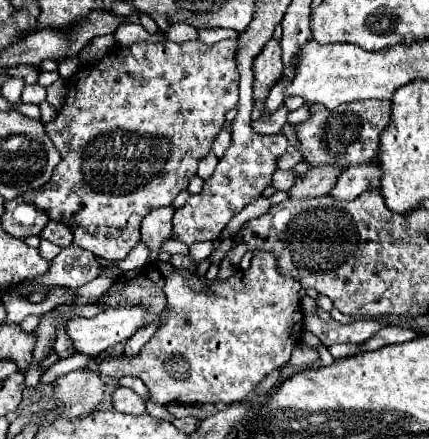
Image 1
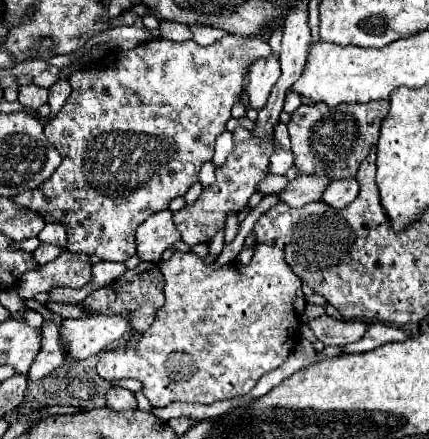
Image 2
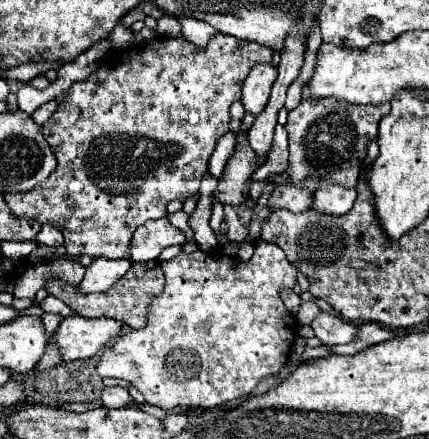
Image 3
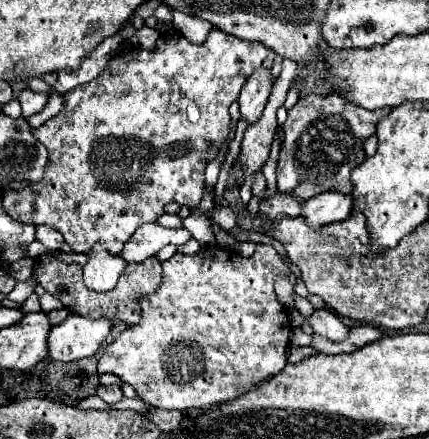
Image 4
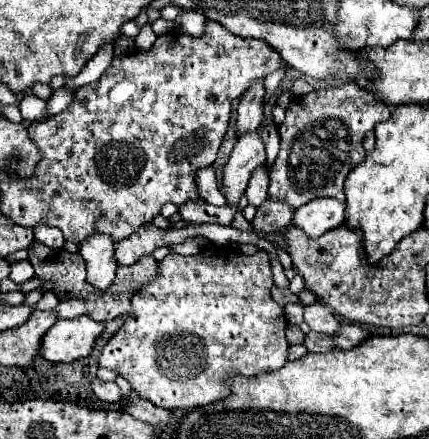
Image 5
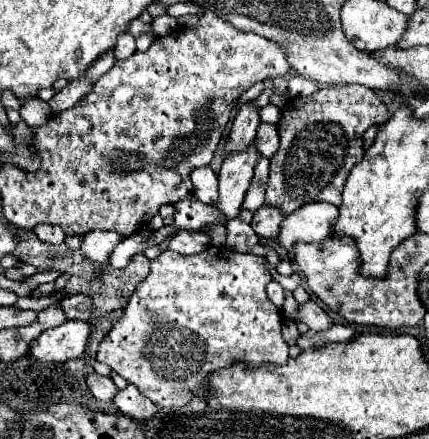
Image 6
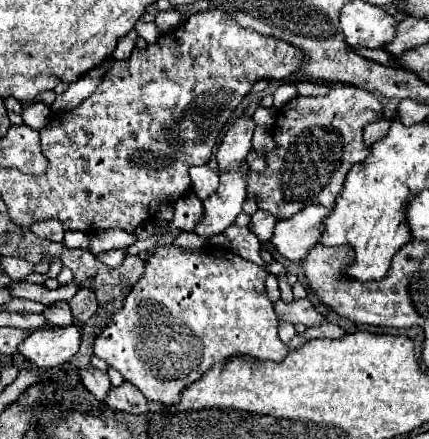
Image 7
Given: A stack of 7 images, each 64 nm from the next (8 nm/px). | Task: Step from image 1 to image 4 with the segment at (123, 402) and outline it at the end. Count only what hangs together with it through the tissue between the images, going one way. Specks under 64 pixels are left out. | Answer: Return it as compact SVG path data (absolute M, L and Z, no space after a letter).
M100 384L100 386L96 388L96 394L98 394L104 402L108 402L108 404L116 404L118 400L124 398L120 386L102 386L102 384Z

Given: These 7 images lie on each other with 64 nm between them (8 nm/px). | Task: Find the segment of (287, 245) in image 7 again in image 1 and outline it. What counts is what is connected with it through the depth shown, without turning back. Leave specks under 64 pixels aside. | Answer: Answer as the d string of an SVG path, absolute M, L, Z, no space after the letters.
M362 164L362 166L352 166L344 170L338 176L336 186L328 192L334 200L354 200L362 192L378 188L380 184L380 166L376 164Z

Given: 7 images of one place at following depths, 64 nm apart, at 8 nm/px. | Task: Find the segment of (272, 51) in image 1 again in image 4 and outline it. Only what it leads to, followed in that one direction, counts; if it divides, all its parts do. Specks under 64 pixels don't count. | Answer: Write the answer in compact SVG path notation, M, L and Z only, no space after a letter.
M264 70L254 72L248 78L248 82L244 84L240 98L238 98L238 104L240 104L242 120L248 126L260 120L262 110L266 106L266 100L270 96L270 90L272 90L272 76L270 76L270 72L264 72Z

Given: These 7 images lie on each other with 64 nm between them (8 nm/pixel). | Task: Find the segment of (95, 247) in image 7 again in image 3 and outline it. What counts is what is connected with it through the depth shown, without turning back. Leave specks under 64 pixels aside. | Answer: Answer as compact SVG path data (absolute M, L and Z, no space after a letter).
M98 256L84 272L84 280L80 282L82 292L104 292L116 284L130 268L130 260L108 260Z

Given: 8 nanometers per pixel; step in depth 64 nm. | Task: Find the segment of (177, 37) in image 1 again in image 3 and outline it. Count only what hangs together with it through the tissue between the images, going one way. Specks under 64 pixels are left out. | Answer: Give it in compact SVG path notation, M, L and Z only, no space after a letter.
M164 16L158 20L158 26L156 26L156 32L160 36L170 36L170 38L176 38L176 36L182 36L180 32L180 24L176 22L174 16Z

